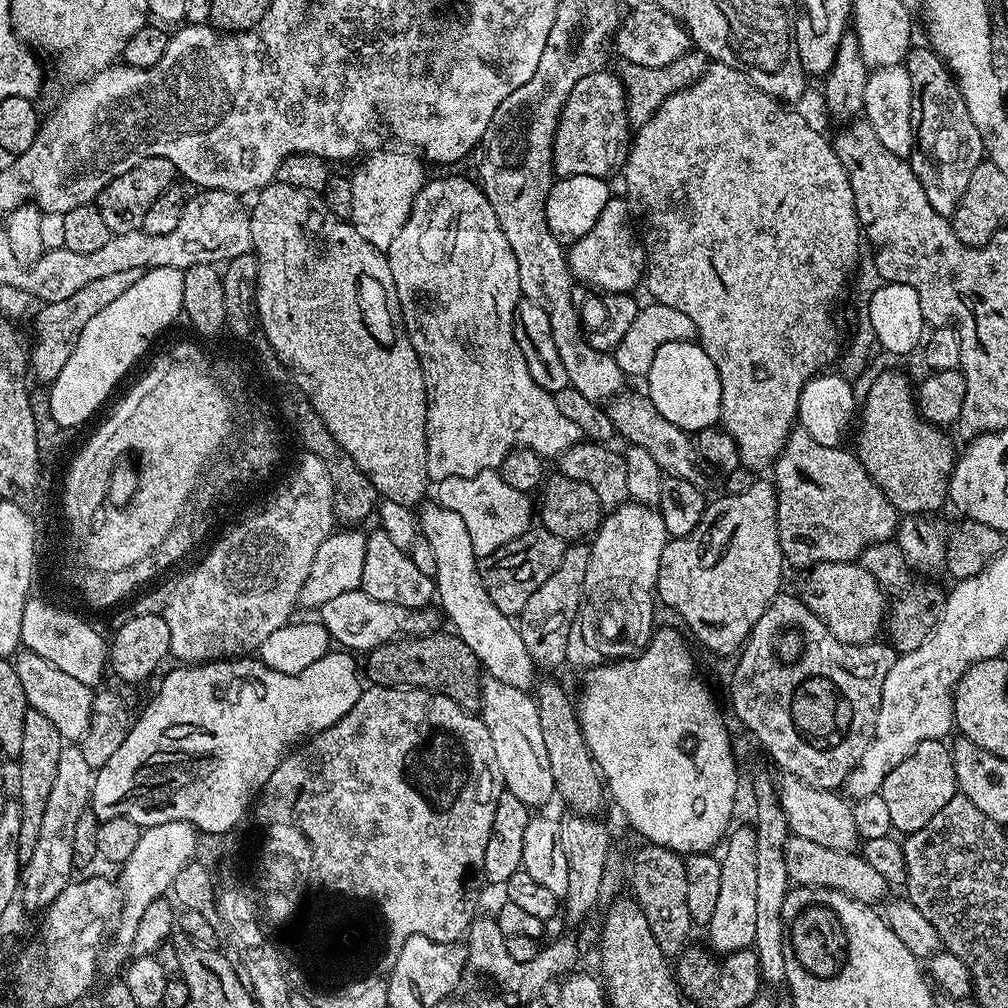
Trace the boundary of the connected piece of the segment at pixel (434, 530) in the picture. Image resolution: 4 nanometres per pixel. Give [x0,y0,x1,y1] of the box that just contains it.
[418,502,538,689]

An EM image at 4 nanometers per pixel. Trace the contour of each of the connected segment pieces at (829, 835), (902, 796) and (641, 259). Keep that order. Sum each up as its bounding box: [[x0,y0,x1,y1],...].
[[776,774,861,851],[878,740,958,834],[566,198,646,293]]

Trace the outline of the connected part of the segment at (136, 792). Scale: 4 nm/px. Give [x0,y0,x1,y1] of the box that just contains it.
[95,650,362,833]

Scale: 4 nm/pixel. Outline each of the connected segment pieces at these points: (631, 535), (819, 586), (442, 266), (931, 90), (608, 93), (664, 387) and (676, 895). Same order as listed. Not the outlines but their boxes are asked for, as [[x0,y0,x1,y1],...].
[[569,502,669,665],[795,562,886,646],[386,176,582,482],[903,47,985,218],[552,71,628,178],[646,340,722,434],[630,844,694,958]]

